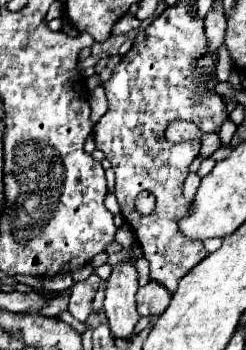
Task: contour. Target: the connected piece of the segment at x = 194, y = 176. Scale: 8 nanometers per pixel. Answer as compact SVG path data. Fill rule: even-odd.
M190 173L183 184L183 195L192 200L192 196L196 195L197 188L200 185L200 177L197 173Z

